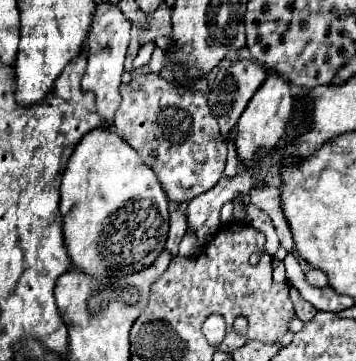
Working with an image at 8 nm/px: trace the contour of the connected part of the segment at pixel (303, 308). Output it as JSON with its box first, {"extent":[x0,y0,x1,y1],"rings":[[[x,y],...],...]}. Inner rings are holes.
{"extent":[291,287,317,321],"rings":[[[291,287],[291,301],[293,301],[293,307],[295,307],[295,315],[297,315],[301,321],[311,321],[311,319],[315,317],[315,311],[317,311],[317,309],[315,309],[309,301],[305,301],[295,287]]]}

